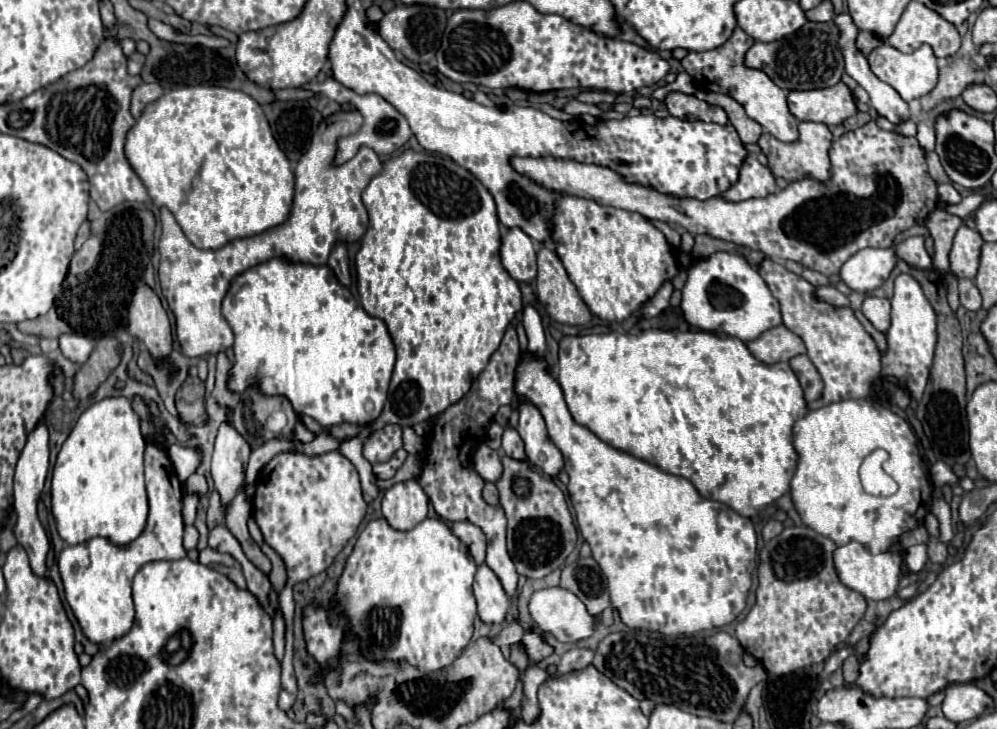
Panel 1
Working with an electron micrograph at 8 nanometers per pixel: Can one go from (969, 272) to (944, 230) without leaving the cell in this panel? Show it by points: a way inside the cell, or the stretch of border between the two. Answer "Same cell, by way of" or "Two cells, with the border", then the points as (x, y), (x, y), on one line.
Two cells, with the border (950, 272), (949, 255), (952, 249), (953, 239), (955, 238), (955, 235), (957, 234), (959, 227), (961, 227), (961, 225), (965, 223)

